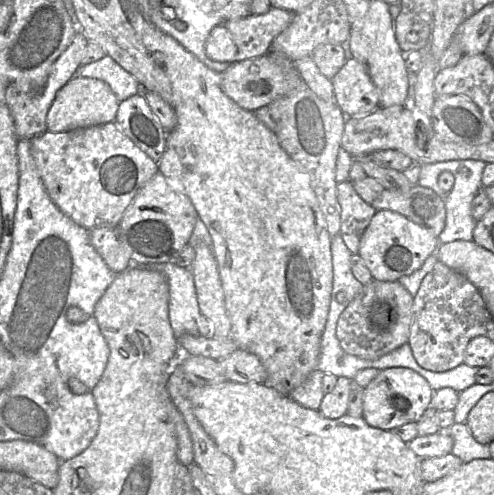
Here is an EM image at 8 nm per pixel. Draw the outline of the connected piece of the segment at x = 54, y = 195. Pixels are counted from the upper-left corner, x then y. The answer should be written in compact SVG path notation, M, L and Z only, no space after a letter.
M115 122L65 132L45 131L31 139L30 147L51 200L87 230L117 228L138 190L159 172L158 164L125 136Z

